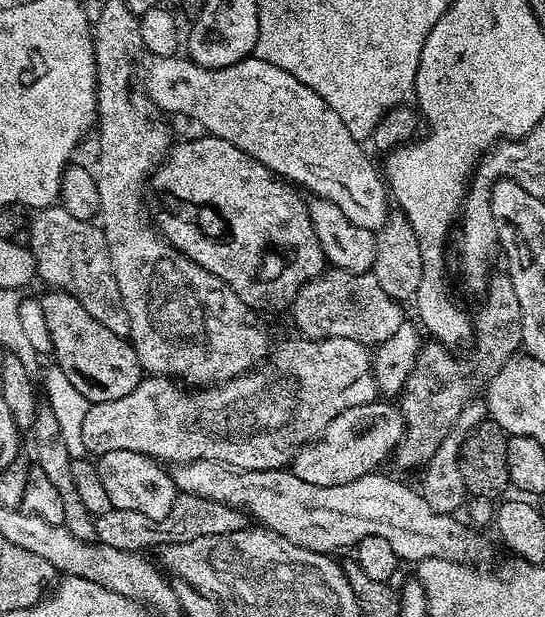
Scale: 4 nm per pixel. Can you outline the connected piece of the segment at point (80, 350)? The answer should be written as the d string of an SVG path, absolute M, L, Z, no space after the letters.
M46 290L40 296L47 332L51 336L53 363L64 372L65 377L76 386L91 404L112 402L132 394L144 378L140 358L136 358L133 344L125 336L112 334L108 326L100 326L72 294Z

